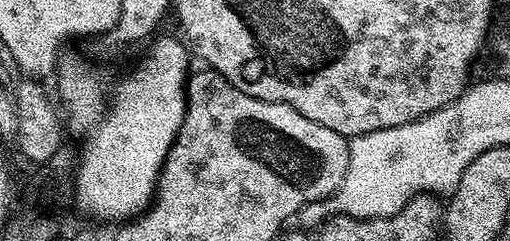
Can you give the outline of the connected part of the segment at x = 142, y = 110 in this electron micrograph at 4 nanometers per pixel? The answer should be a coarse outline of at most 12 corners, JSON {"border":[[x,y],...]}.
{"border":[[156,39],[114,85],[62,58],[85,138],[75,207],[128,221],[153,202],[183,125],[190,52]]}

